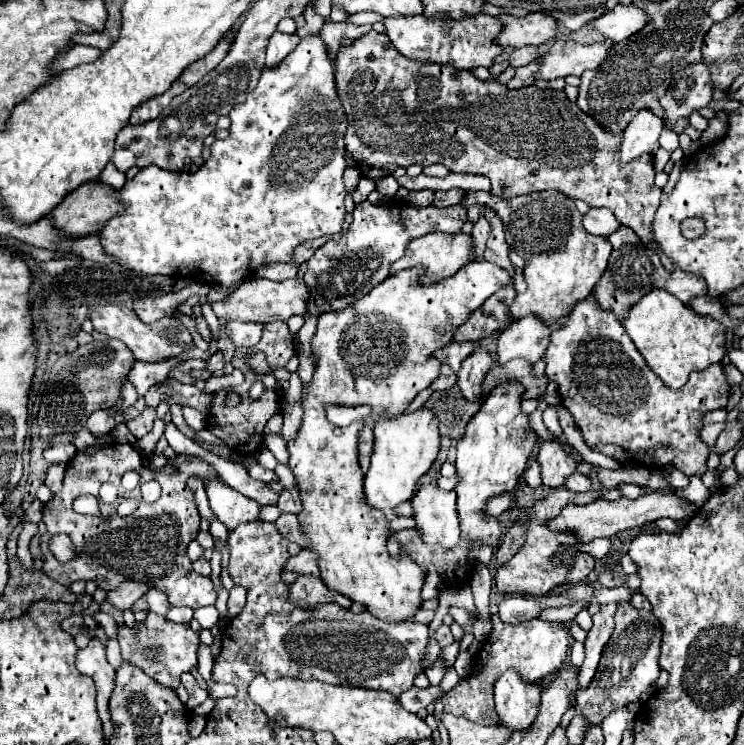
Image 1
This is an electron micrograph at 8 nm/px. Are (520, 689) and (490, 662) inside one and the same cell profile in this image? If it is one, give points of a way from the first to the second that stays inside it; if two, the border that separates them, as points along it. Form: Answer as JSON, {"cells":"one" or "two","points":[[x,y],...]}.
{"cells":"two","points":[[500,722],[493,697],[493,687],[498,676],[510,668],[515,668],[528,682],[540,681]]}

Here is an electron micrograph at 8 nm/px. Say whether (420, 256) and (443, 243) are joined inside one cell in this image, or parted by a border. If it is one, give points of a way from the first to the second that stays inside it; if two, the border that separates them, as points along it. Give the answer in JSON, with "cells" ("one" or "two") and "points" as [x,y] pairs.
{"cells":"one","points":[[431,248]]}

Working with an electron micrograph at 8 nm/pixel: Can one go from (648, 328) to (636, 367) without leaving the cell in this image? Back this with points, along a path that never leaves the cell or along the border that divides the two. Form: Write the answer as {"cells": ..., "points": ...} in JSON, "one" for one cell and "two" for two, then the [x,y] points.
{"cells":"two","points":[[621,321],[628,336],[634,342],[636,350],[644,357],[650,370],[668,388],[679,390],[682,386],[686,385],[692,372]]}

